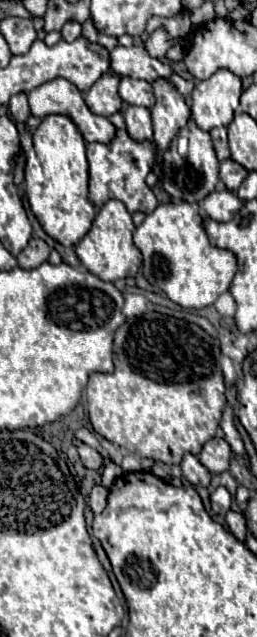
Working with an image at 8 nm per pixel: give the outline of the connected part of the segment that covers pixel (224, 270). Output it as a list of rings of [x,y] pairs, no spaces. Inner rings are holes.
[[[167,203],[157,205],[153,213],[133,233],[135,245],[143,253],[143,275],[147,281],[165,291],[165,295],[185,307],[203,309],[213,305],[225,293],[237,271],[237,257],[229,249],[219,249],[209,243],[203,227],[199,205]]]

